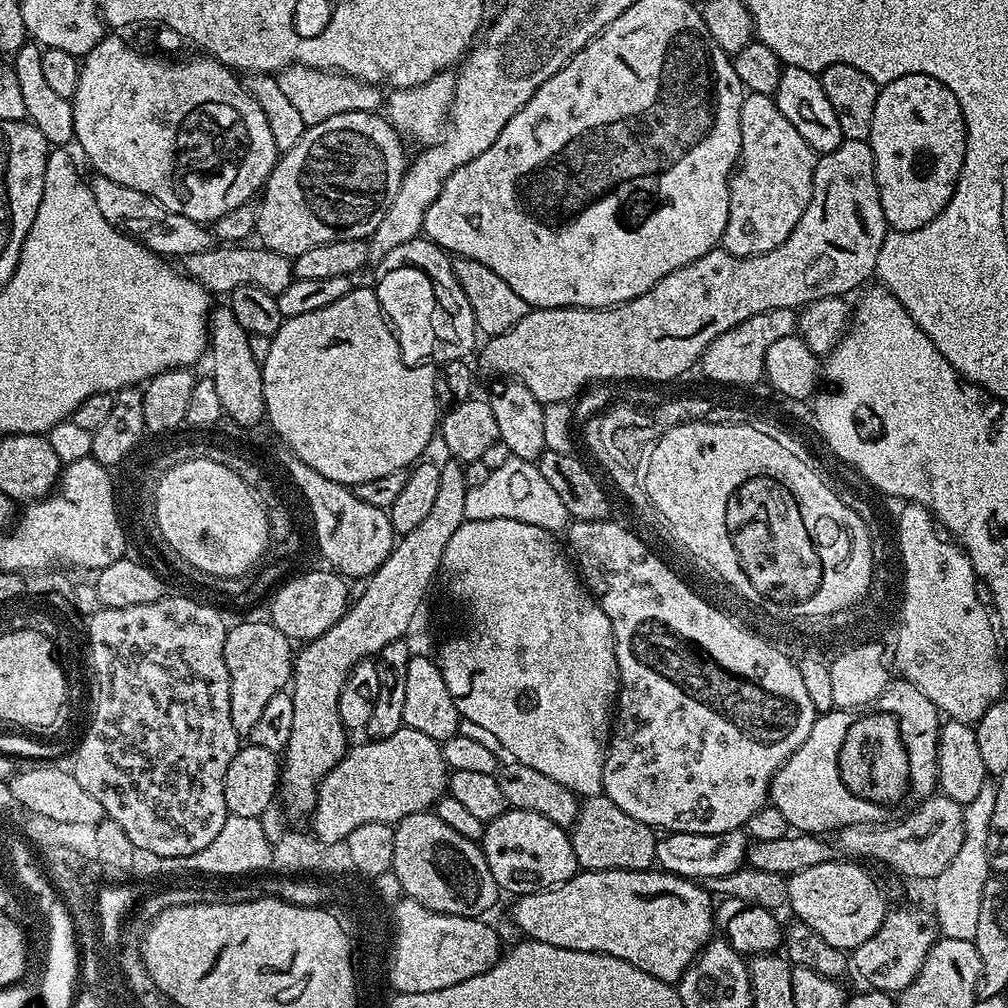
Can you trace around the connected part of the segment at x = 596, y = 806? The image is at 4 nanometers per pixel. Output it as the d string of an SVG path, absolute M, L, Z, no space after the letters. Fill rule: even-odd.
M606 795L590 796L581 803L580 815L570 829L574 858L581 869L638 870L647 872L656 864L657 833L648 824L630 818Z

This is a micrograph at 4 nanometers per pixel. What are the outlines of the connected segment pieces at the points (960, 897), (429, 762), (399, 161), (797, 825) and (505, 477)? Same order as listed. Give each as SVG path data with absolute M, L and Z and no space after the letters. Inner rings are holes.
M986 782L978 798L974 802L963 805L964 837L958 854L954 854L954 862L942 870L936 879L931 881L932 904L931 911L936 918L936 927L943 938L962 938L975 940L978 934L978 914L982 907L982 894L990 875L988 866L988 851L986 842L990 834L990 818L994 818L994 798L996 784Z
M400 728L381 740L369 739L368 744L353 743L338 766L324 775L316 794L316 810L310 817L311 831L322 842L347 841L350 830L358 830L366 822L396 825L410 814L429 811L448 792L450 769L444 760L441 741L422 734L422 730Z
M380 112L334 114L326 122L307 125L296 145L277 159L270 178L264 183L255 231L258 240L260 236L259 243L278 254L295 258L326 242L368 240L378 222L386 218L386 210L390 210L394 194L402 186L406 171L403 142L392 121Z
M903 678L897 679L897 681L897 684L896 681L889 683L882 695L863 710L833 710L817 715L806 742L802 742L802 746L798 746L798 750L794 750L794 754L790 754L790 758L776 771L770 789L770 804L771 807L782 810L782 818L786 818L789 829L800 834L828 834L824 832L833 831L832 833L835 833L845 824L874 825L886 824L893 820L903 820L909 812L915 810L919 804L937 791L936 771L938 770L938 762L936 755L940 749L941 713L936 711L934 702L930 702L930 698L926 698L926 694L922 694L922 690L918 690Z
M515 458L492 470L482 486L468 489L464 519L490 518L510 518L518 522L530 522L530 526L542 526L553 534L563 533L570 523L566 506L562 506L562 498L558 498L554 486L550 486L550 482L542 478L539 467L531 460Z

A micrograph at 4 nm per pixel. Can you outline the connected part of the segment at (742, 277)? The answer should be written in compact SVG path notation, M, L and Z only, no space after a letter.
M845 140L838 146L838 150L823 153L817 159L810 202L806 206L802 218L798 218L798 226L794 226L794 230L790 230L790 238L786 238L786 242L782 242L782 246L774 246L774 250L766 250L766 254L758 254L757 256L735 256L725 252L723 247L717 246L712 251L702 254L702 258L666 274L655 286L646 290L646 294L634 298L629 304L618 304L614 308L533 308L525 314L522 322L518 322L510 330L506 330L497 336L489 336L483 341L483 344L485 343L484 349L482 349L483 344L479 349L479 352L481 351L480 364L488 372L501 372L504 375L501 377L515 378L519 383L525 384L530 390L530 394L534 394L534 398L538 398L538 402L543 405L557 404L563 400L575 401L575 396L587 384L592 384L595 380L676 380L683 372L690 371L692 367L695 369L699 365L701 356L710 346L710 342L714 342L714 338L718 338L718 334L746 322L746 318L754 318L754 314L762 314L766 310L774 310L775 308L799 310L805 304L814 302L818 298L847 297L848 292L854 291L855 288L861 287L860 289L863 289L869 283L867 280L871 281L873 279L878 254L882 250L882 242L889 230L886 214L882 214L882 202L880 201L880 191L876 181L872 145L867 140Z

